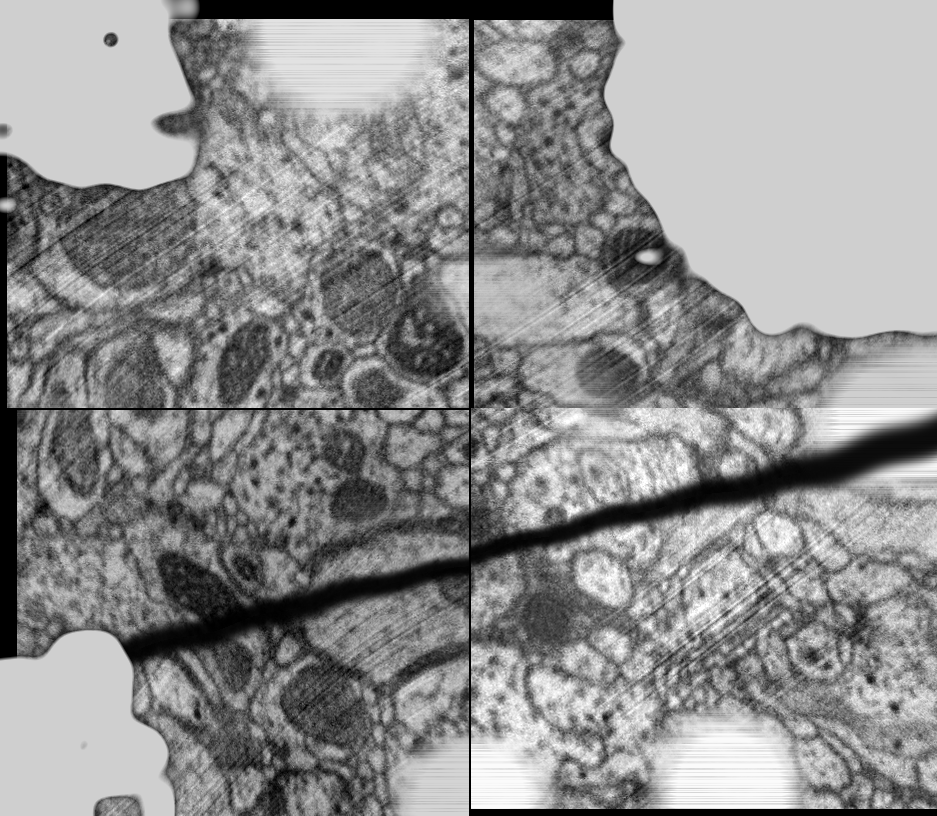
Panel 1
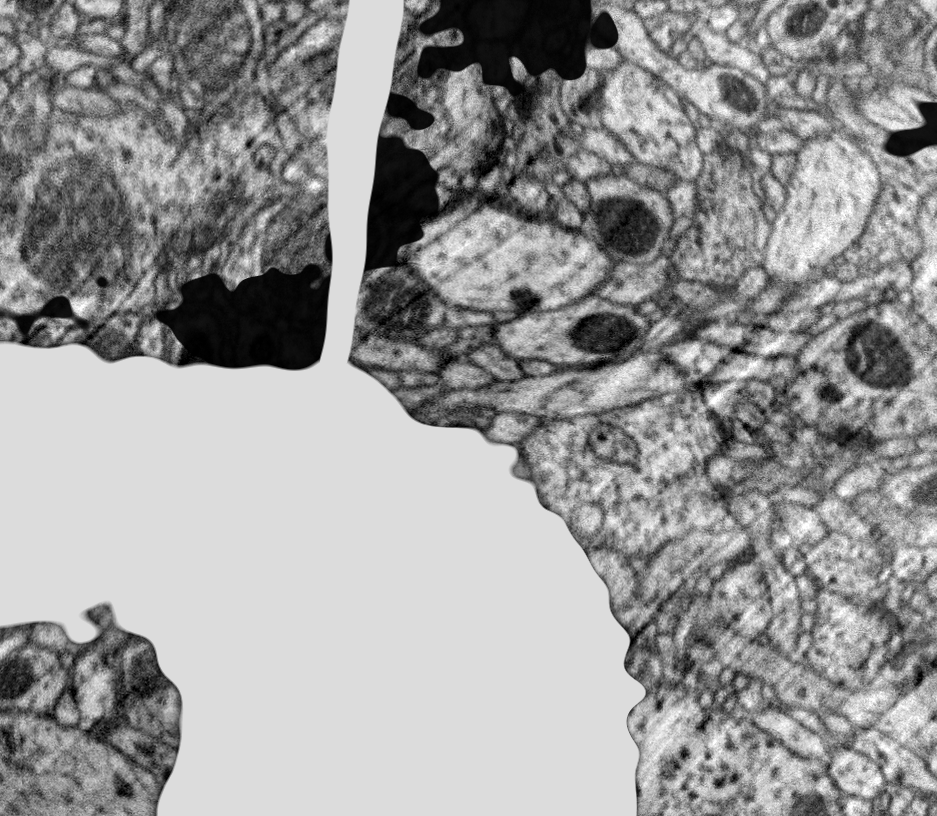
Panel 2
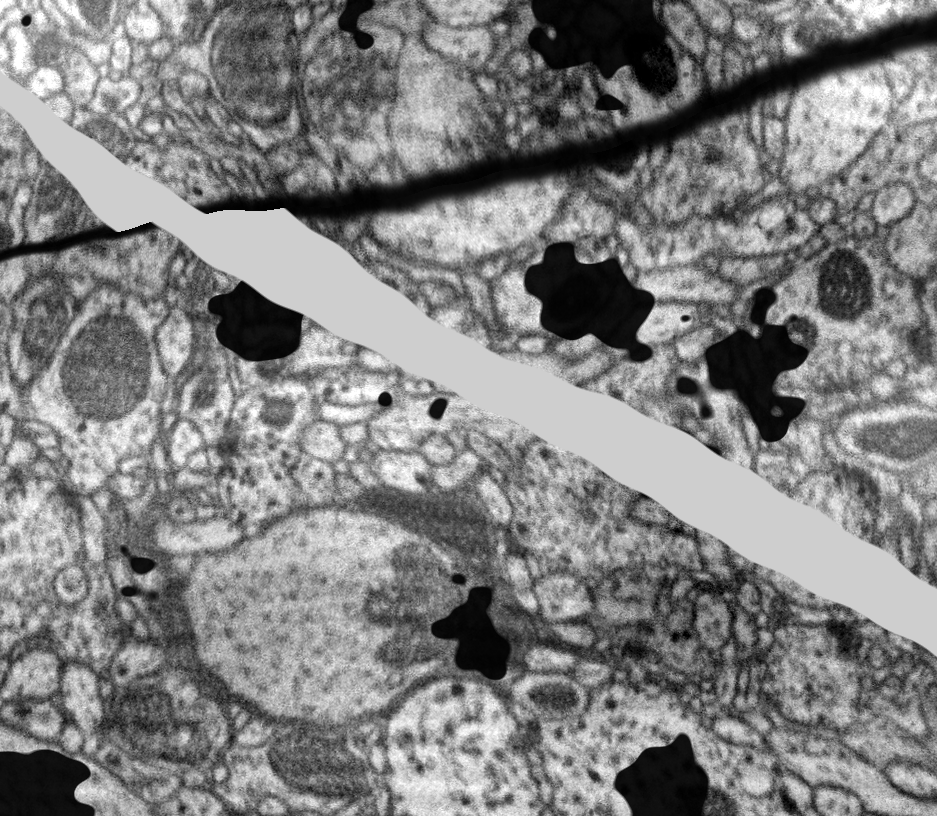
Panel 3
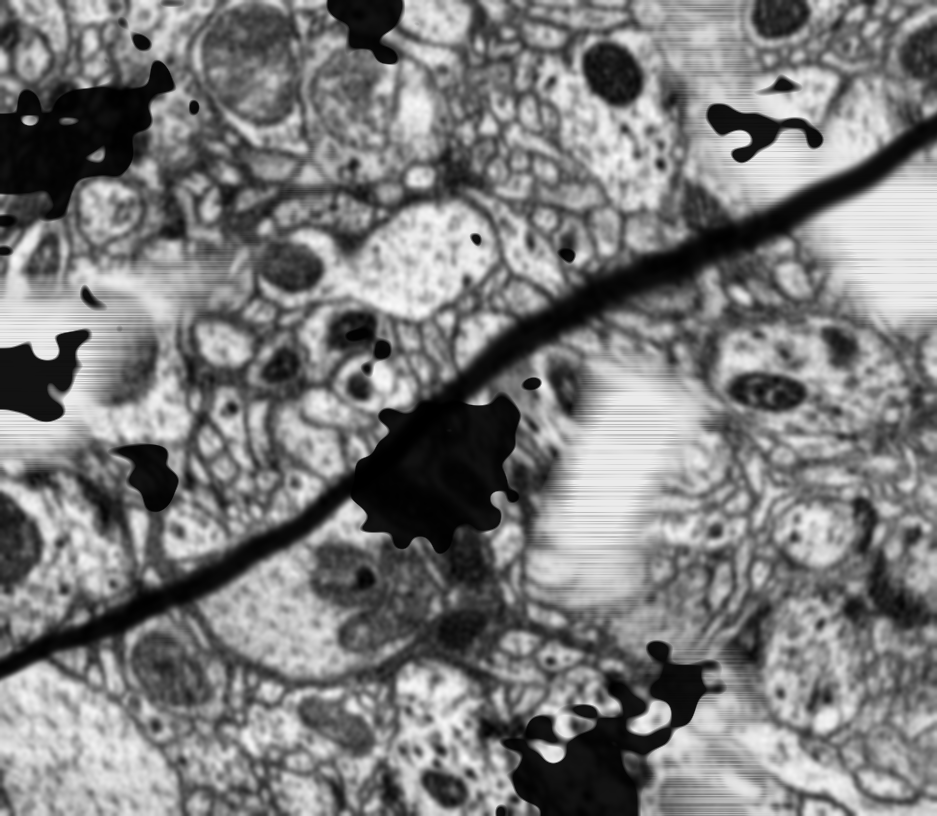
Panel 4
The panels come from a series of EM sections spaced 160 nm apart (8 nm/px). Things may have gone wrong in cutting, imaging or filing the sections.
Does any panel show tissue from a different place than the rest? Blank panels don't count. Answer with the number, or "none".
none

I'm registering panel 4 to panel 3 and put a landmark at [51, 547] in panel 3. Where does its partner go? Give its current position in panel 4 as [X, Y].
[103, 543]

